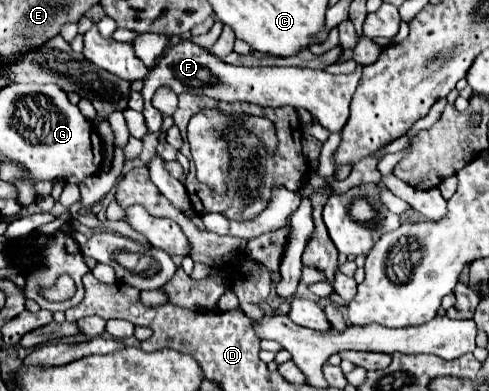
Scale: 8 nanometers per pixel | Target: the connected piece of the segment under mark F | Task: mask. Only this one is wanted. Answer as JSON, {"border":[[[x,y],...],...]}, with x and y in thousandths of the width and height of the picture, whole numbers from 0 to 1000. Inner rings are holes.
{"border":[[[370,97],[362,113],[346,118],[329,148],[329,164],[292,199],[288,246],[297,251],[292,297],[301,312],[305,338],[325,338],[333,317],[333,292],[321,292],[321,276],[313,271],[313,246],[325,225],[342,220],[358,240],[387,235],[387,240],[415,240],[440,256],[464,256],[464,261],[517,261],[530,271],[599,271],[599,276],[628,276],[656,322],[665,322],[673,338],[689,338],[706,322],[714,302],[714,261],[722,251],[722,235],[738,199],[738,164],[730,164],[726,184],[718,189],[665,189],[661,179],[632,179],[632,174],[571,174],[571,169],[538,169],[538,174],[505,174],[505,169],[481,169],[448,153],[448,143],[431,138],[415,118],[391,107],[387,97]]]}

